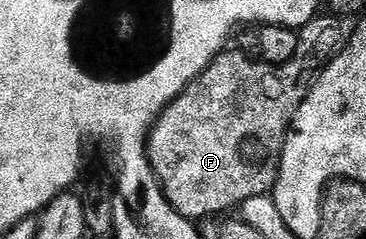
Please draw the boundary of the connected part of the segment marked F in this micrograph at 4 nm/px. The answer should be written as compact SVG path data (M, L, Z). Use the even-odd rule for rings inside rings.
M317 16L311 22L306 23L305 26L299 27L298 33L300 39L298 40L298 52L289 62L281 66L271 66L269 62L248 59L233 48L225 49L156 117L156 122L152 125L152 130L148 134L148 159L156 173L156 179L164 187L166 200L183 218L208 220L216 216L212 214L220 214L223 210L235 211L246 200L250 200L250 196L271 195L272 191L276 189L276 173L280 170L280 149L284 146L284 138L289 132L292 118L298 112L301 104L306 100L308 89L315 82L317 74L322 69L322 64L335 58L336 55L341 54L348 47L349 38L344 34L344 16L324 17Z

